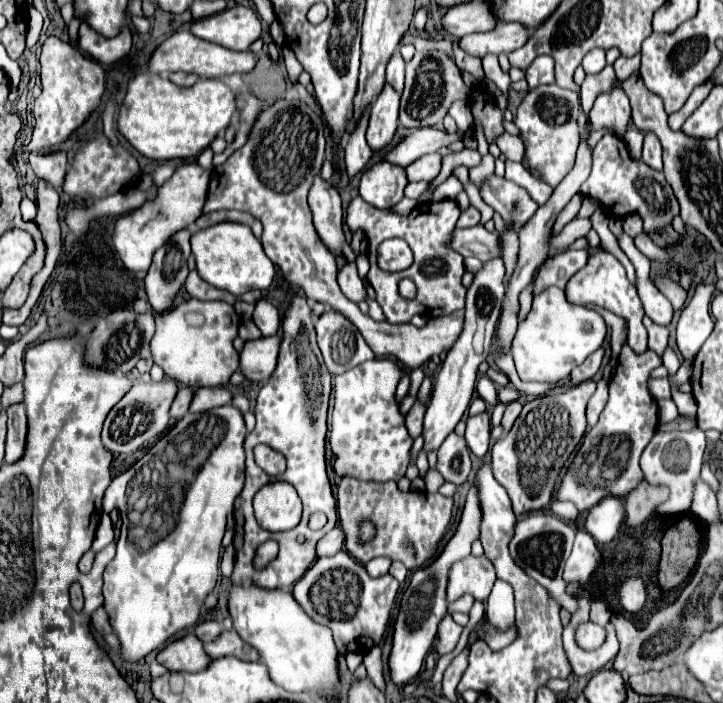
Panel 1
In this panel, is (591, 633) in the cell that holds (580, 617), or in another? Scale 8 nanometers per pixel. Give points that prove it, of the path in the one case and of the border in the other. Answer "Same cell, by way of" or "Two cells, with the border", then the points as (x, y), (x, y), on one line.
Two cells, with the border (589, 621), (578, 626), (575, 633), (578, 646), (582, 648), (588, 650), (601, 648), (602, 644), (606, 643), (606, 627)

